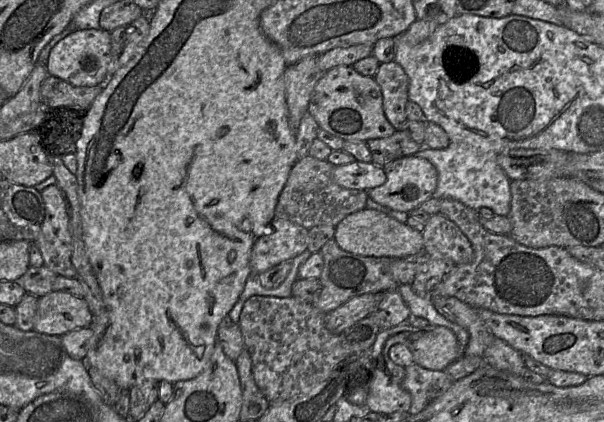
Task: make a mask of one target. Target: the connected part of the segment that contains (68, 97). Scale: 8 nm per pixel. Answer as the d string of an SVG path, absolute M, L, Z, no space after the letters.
M49 75L42 81L40 99L41 103L49 108L61 106L88 110L102 90L102 84L73 86L60 78Z

